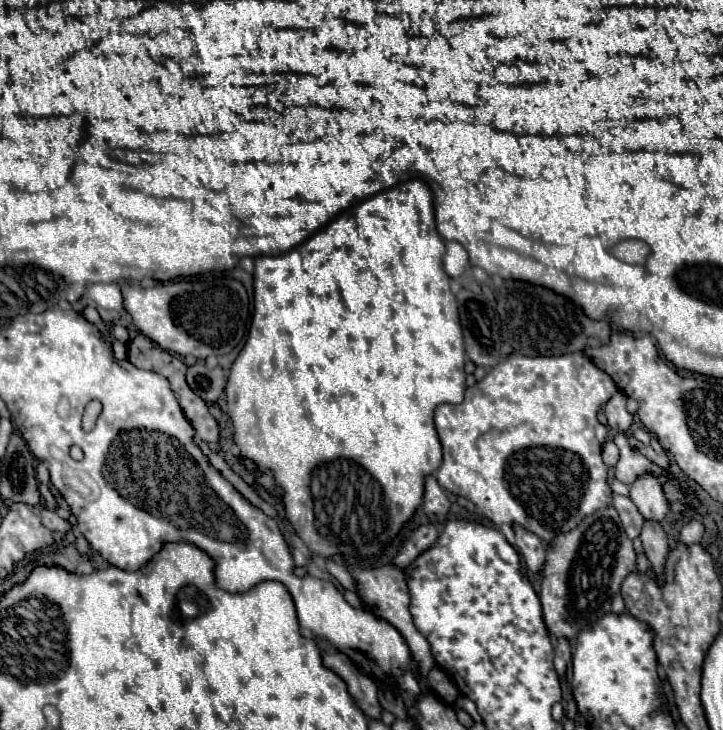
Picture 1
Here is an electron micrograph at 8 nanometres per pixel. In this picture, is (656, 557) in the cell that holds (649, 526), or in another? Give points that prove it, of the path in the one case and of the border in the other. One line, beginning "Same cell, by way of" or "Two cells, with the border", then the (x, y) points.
Same cell, by way of (656, 542)

